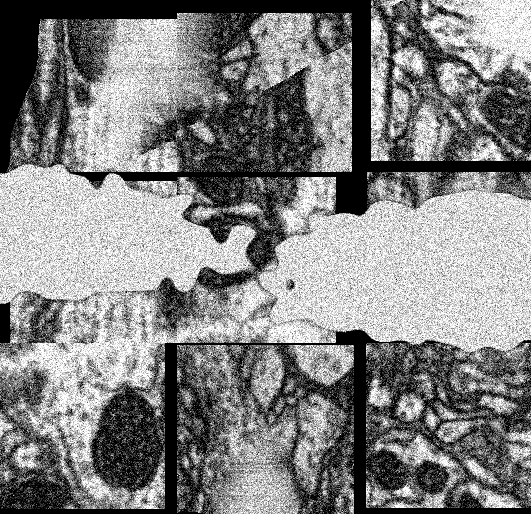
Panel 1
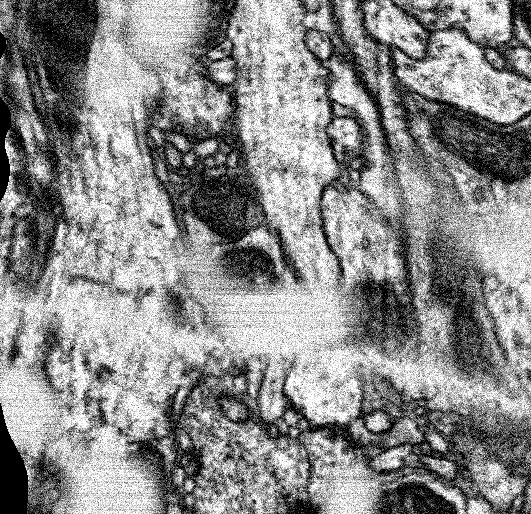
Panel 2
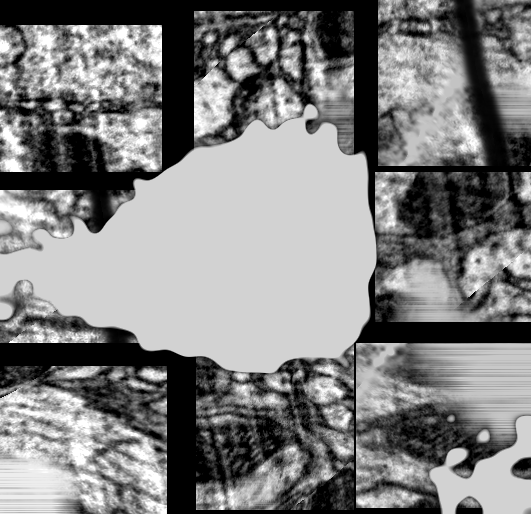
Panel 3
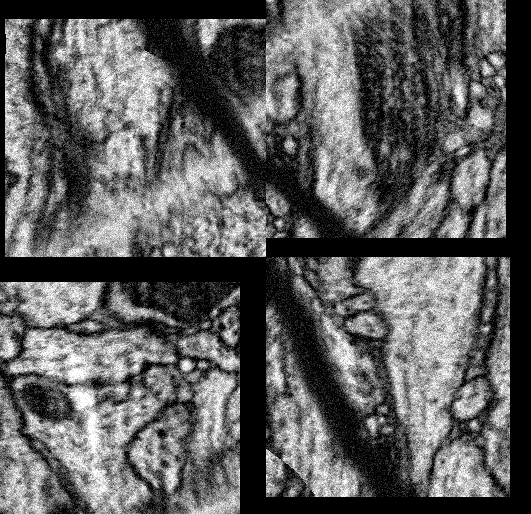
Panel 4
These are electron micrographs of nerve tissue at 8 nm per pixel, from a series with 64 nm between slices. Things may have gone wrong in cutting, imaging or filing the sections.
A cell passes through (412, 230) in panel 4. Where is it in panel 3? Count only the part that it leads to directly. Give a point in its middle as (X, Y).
(338, 416)

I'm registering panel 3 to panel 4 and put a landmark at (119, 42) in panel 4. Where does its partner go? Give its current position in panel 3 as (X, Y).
(9, 435)

